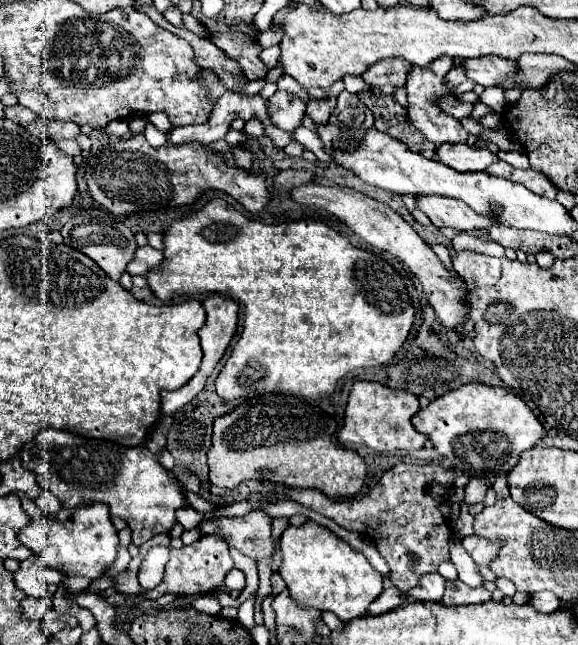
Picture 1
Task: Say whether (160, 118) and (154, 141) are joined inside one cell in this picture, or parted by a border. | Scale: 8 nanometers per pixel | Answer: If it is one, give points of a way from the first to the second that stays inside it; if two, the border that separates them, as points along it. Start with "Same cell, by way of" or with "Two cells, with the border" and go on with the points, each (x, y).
Two cells, with the border (148, 122), (152, 123), (152, 125), (154, 125), (154, 127), (156, 127), (158, 131), (162, 131), (162, 133), (168, 133)

